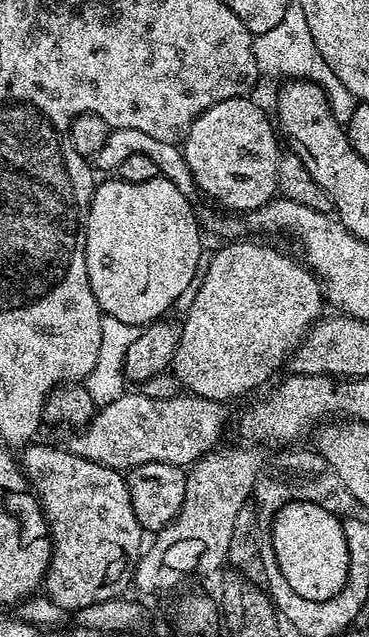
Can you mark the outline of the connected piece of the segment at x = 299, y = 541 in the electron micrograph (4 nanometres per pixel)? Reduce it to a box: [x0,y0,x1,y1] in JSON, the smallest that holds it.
[270,500,348,602]

